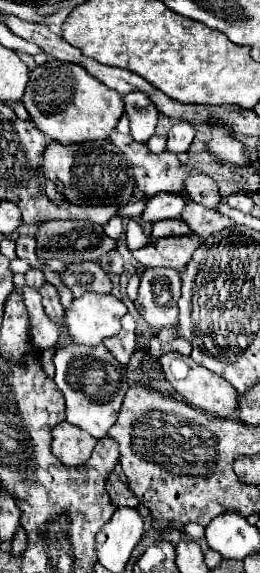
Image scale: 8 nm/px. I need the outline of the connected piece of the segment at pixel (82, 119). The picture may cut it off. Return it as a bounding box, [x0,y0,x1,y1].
[21,59,125,145]

